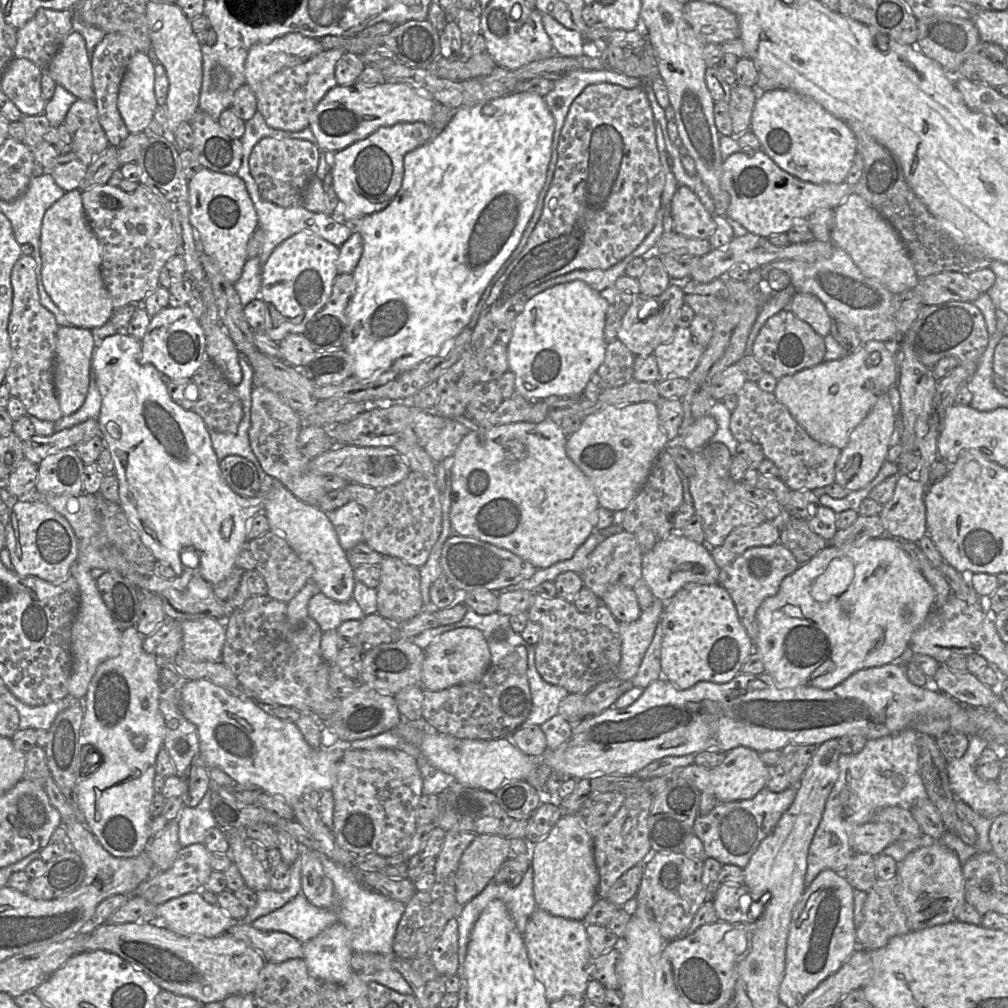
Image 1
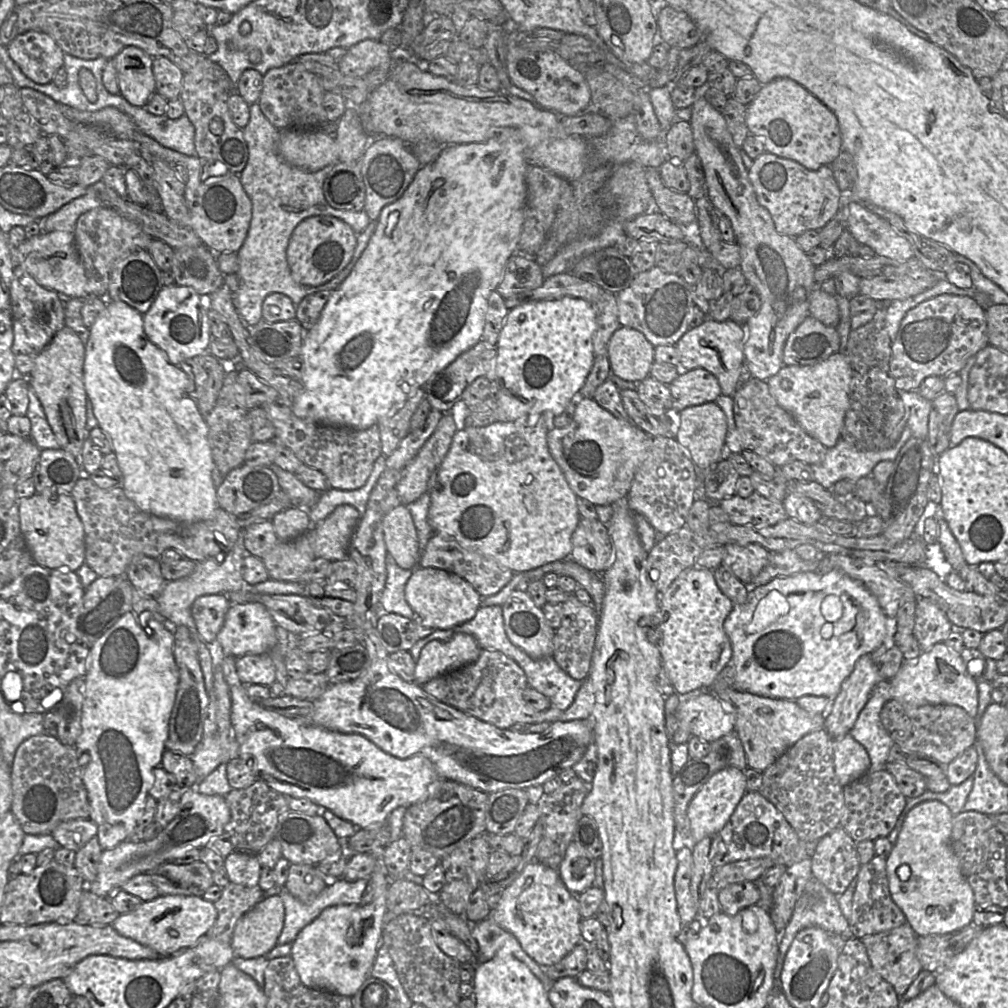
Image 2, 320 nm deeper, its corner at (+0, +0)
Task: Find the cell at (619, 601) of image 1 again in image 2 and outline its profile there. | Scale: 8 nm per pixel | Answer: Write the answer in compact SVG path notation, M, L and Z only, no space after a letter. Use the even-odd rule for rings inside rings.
M581 519L573 536L571 558L589 571L604 573L616 561L608 529L599 519Z

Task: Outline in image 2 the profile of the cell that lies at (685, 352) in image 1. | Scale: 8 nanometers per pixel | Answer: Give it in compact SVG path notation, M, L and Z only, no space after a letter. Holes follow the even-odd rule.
M706 317L702 325L689 329L677 342L679 366L682 371L698 368L712 373L718 380L722 395L733 397L737 390L740 370L745 364L744 345L748 340L749 324L740 326L732 320L716 322Z

